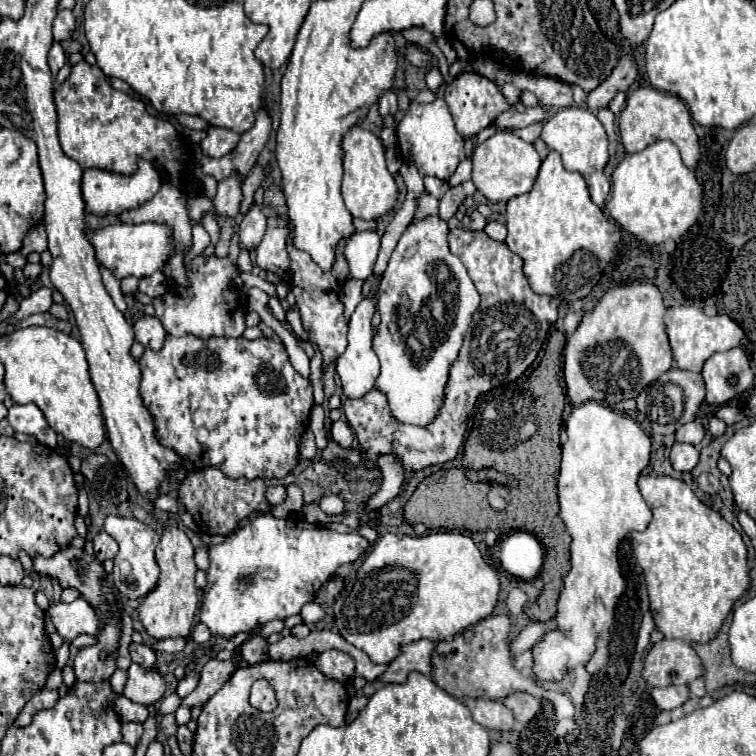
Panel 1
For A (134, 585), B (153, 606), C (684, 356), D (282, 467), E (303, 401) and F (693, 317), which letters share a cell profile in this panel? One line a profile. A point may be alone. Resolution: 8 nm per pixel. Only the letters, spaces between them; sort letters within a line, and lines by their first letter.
A
B
C F
D E

